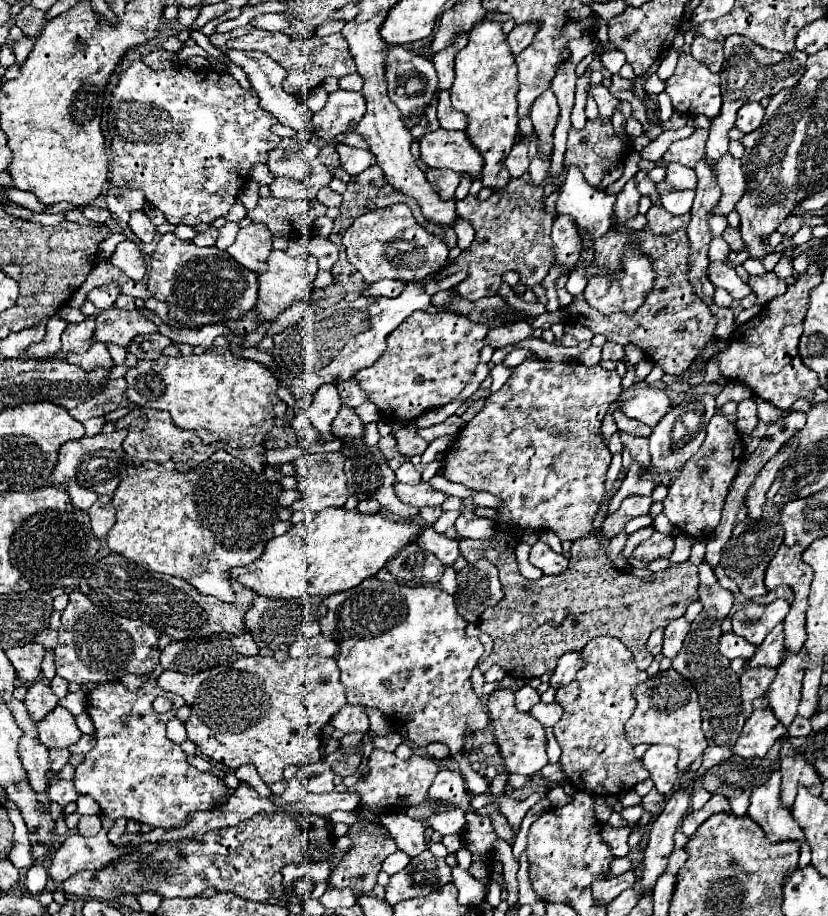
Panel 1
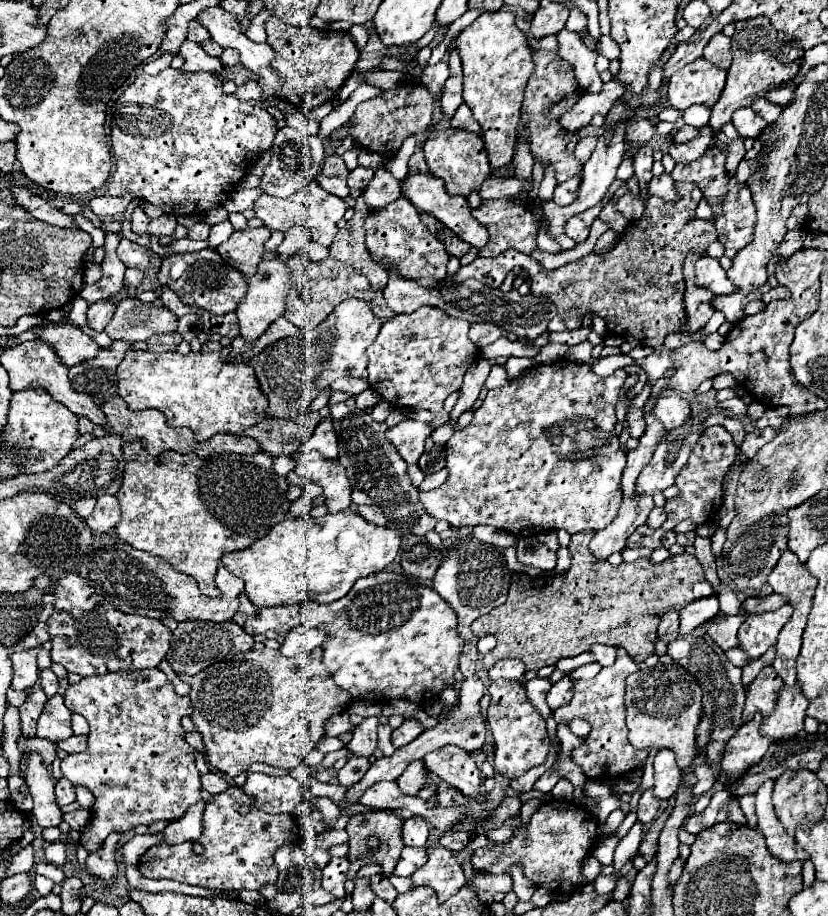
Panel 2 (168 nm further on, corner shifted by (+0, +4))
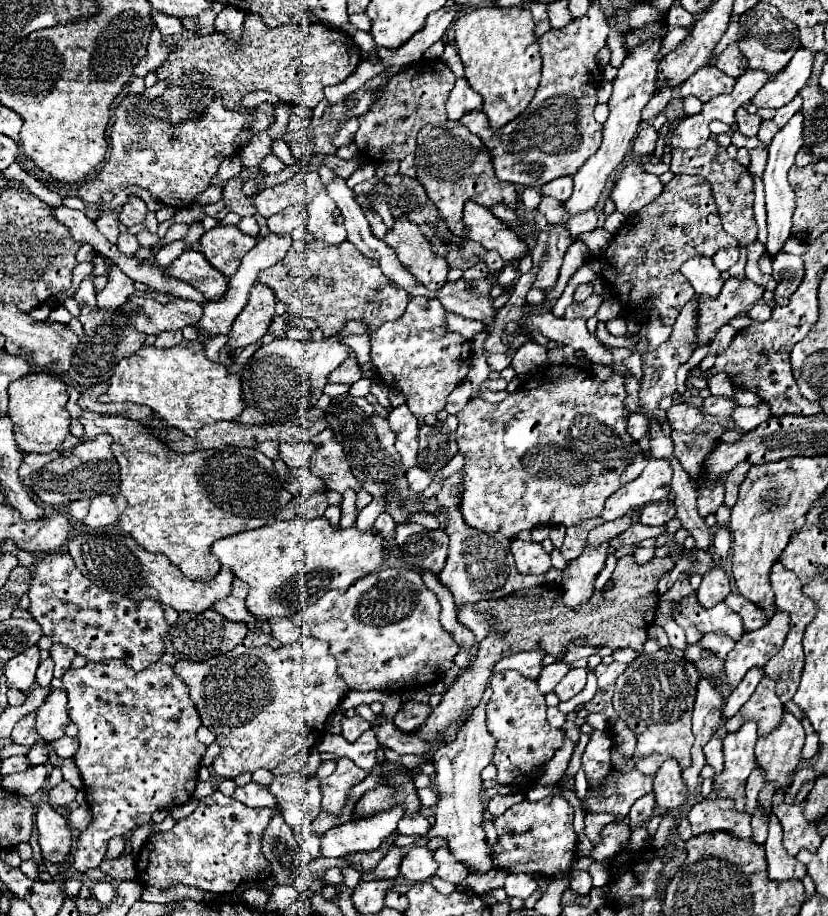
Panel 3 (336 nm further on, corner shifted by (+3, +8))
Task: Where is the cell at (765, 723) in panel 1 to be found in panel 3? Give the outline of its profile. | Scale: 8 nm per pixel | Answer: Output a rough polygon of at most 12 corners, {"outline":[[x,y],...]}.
{"outline":[[754,721],[724,737],[718,797],[744,811],[746,779],[756,767]]}

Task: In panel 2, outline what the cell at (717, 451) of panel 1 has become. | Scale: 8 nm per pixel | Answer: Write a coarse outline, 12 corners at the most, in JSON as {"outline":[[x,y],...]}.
{"outline":[[707,427],[665,505],[673,525],[713,521],[737,447]]}

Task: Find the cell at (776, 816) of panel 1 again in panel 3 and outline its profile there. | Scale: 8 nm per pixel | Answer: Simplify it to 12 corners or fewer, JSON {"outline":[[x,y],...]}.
{"outline":[[770,815],[764,843],[774,881],[802,879],[806,867],[782,845],[778,817]]}

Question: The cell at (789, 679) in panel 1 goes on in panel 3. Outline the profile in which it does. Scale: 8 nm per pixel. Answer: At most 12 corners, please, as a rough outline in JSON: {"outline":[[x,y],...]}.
{"outline":[[784,713],[756,743],[758,767],[786,789],[800,761],[804,729]]}

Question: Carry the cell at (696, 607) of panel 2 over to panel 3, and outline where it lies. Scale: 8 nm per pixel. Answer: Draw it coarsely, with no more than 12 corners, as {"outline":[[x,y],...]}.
{"outline":[[714,567],[696,591],[704,609],[724,601],[730,579],[722,567]]}

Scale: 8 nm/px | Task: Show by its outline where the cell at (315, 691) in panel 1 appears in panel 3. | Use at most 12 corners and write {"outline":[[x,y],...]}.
{"outline":[[328,643],[176,661],[224,779],[324,737]]}

